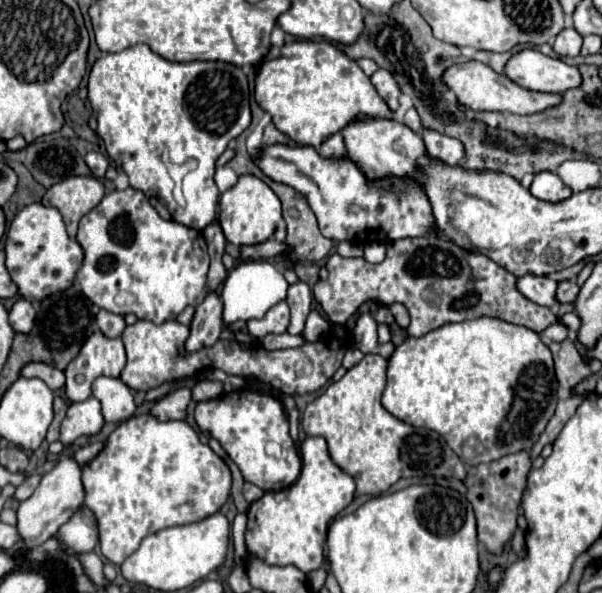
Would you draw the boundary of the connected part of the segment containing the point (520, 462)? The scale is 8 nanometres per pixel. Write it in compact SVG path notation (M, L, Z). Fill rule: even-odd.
M527 452L509 454L501 460L467 468L467 480L465 480L469 488L467 498L473 504L477 516L479 540L487 544L487 550L493 554L499 554L503 550L503 544L517 530L517 506L521 502L529 470L531 470L531 460Z

